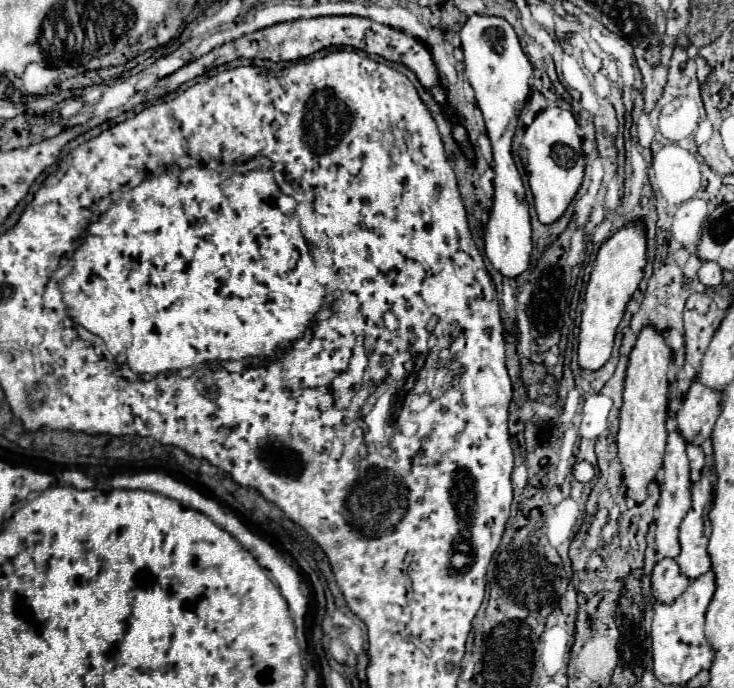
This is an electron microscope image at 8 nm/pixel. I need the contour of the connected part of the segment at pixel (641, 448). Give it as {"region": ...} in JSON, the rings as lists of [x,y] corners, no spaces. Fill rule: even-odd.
{"region":[[[644,326],[628,356],[628,370],[624,380],[624,398],[620,408],[620,430],[616,436],[620,462],[624,466],[624,482],[630,498],[638,504],[646,500],[646,486],[656,480],[662,466],[666,446],[666,416],[668,416],[668,366],[672,350],[660,330]]]}

